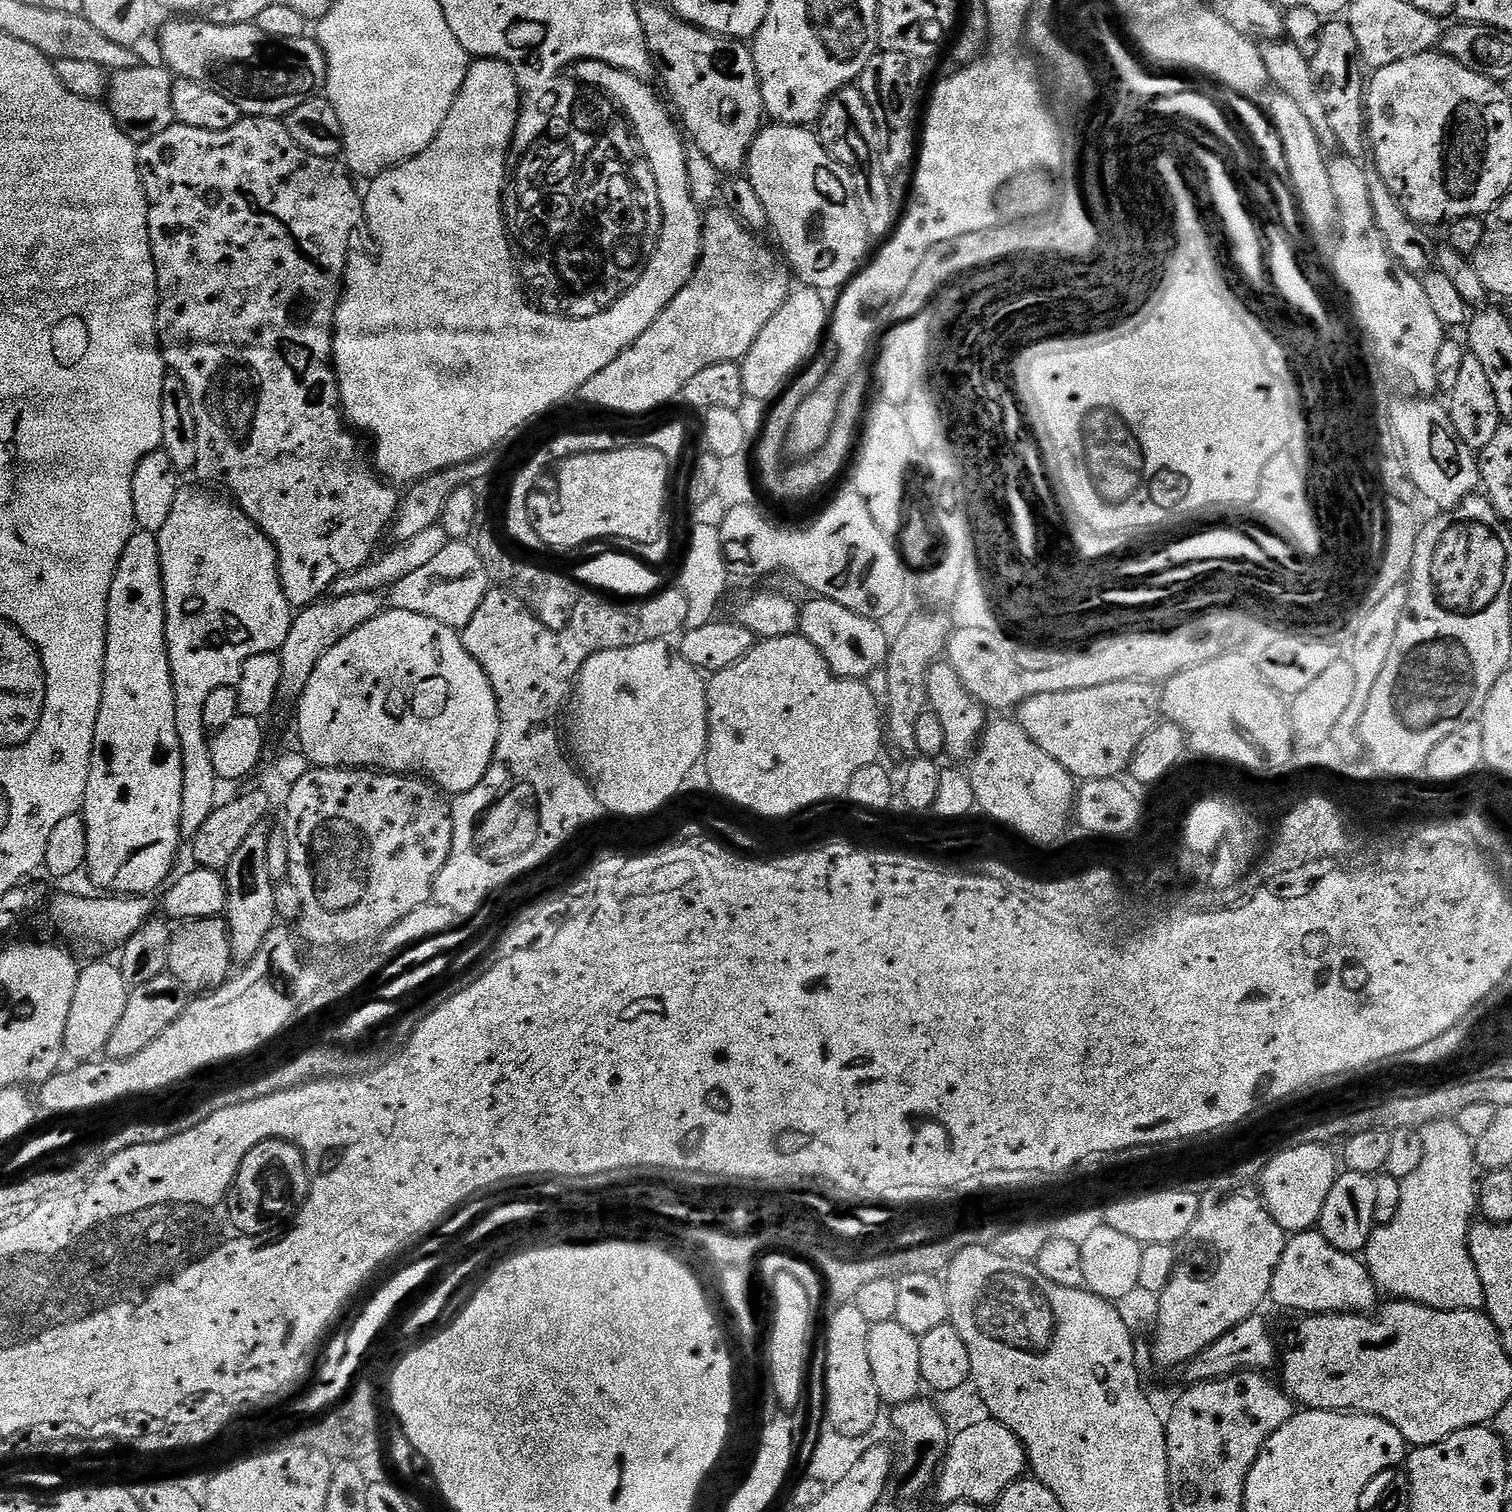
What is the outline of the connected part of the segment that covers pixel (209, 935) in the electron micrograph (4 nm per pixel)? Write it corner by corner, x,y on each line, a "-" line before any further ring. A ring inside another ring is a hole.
212,916
203,920
190,920
181,923
173,931
168,972
176,976
189,993
200,994
222,987
233,971
232,964
232,931
227,919

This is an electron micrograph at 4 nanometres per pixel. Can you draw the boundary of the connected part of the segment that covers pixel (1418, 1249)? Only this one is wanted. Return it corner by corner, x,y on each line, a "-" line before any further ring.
1455,1119
1430,1122
1419,1129
1422,1134
1422,1163
1410,1178
1400,1181
1402,1202
1398,1202
1398,1214
1392,1223
1373,1227
1372,1236
1362,1256
1368,1265
1373,1280
1384,1286
1387,1280
1413,1280
1416,1288
1406,1292
1407,1299
1428,1308
1441,1308
1444,1312
1471,1308
1484,1308
1484,1291
1478,1278
1478,1270
1468,1249
1468,1229
1478,1212
1478,1165
1476,1145
1466,1138
1466,1133
1457,1126

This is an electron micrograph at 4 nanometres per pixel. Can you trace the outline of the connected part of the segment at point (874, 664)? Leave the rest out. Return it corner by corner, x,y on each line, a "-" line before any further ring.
812,598
800,610
799,635
805,636
824,655
832,671
846,680
864,680
885,667
890,636
880,628
883,627
877,621
854,614
854,610
846,610
846,606
838,606
833,600

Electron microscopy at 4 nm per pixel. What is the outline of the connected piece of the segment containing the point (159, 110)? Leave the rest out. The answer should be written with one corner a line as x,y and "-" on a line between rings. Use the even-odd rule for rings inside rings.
145,64
140,68
115,71
109,81
108,107
113,116
138,142
156,137
176,122
173,112
173,86
176,78
165,65

